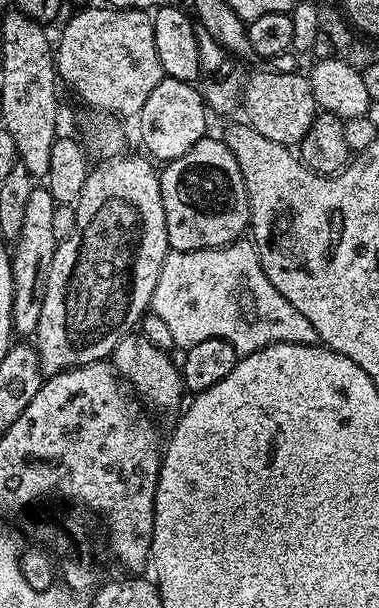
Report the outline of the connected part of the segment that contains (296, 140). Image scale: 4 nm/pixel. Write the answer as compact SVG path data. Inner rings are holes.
M254 72L245 77L240 108L243 113L246 111L245 123L264 134L264 138L287 146L297 146L302 141L316 115L309 79L294 72Z

